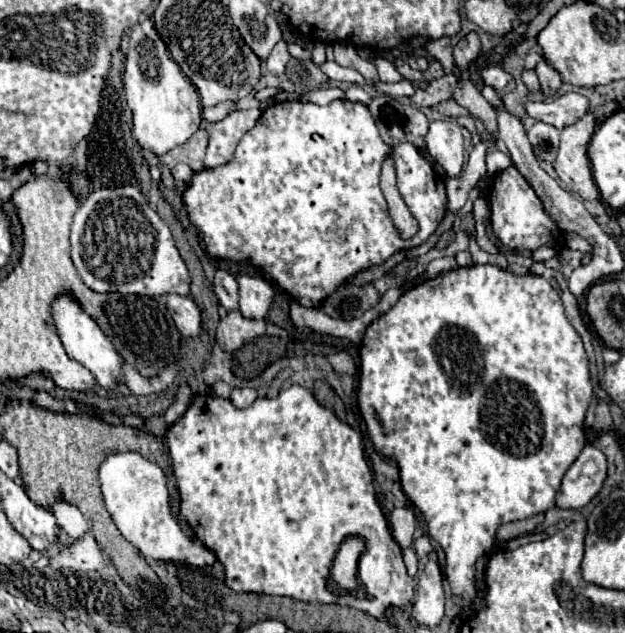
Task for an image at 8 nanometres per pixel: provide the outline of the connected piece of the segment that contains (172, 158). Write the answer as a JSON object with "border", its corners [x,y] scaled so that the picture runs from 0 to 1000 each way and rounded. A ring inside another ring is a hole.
{"border":[[[320,201],[310,216],[304,223],[298,223],[294,229],[275,235],[272,242],[253,248],[259,254],[259,289],[269,299],[282,295],[282,283],[275,276],[275,267],[285,258],[301,258],[307,270],[323,270],[326,267],[326,248],[330,248],[330,229],[333,229],[333,207],[330,201]]]}

